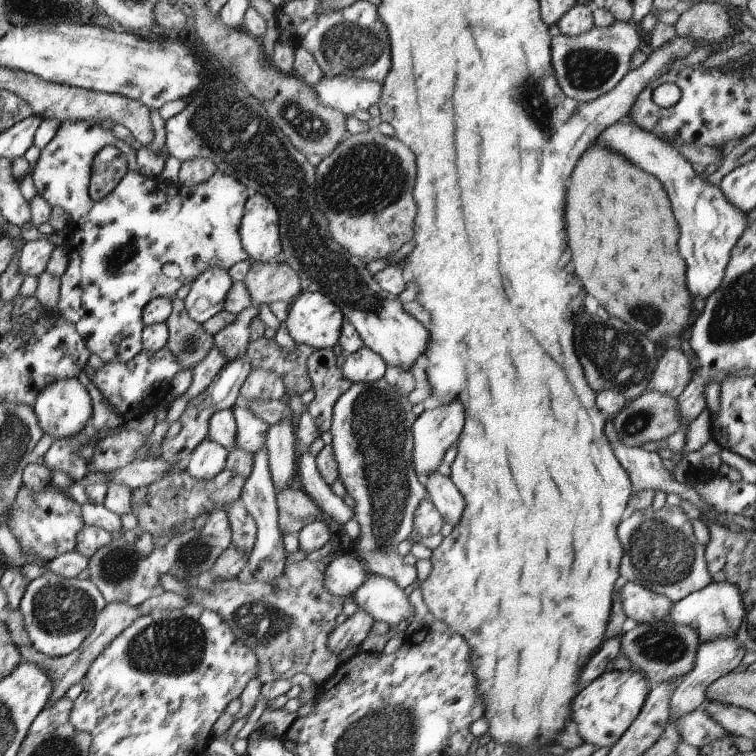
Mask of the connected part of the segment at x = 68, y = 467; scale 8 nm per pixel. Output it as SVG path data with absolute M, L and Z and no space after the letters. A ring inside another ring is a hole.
M86 426L83 431L75 434L75 436L54 439L43 456L43 464L51 472L63 472L70 480L77 483L88 472L87 466L85 466L86 461L79 458L77 452L93 432L89 426Z

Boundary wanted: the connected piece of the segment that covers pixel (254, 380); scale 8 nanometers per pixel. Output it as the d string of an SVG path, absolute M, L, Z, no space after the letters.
M257 368L250 369L245 382L239 389L242 400L279 400L285 399L285 389L282 378L275 372Z

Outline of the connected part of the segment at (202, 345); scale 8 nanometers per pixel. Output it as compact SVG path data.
M176 297L171 300L171 314L165 320L168 338L163 348L167 348L179 362L181 370L192 371L214 347L213 335L207 334L201 324L187 316L183 301Z

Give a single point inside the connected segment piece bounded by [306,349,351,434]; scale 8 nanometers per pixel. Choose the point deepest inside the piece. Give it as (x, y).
(327, 381)

